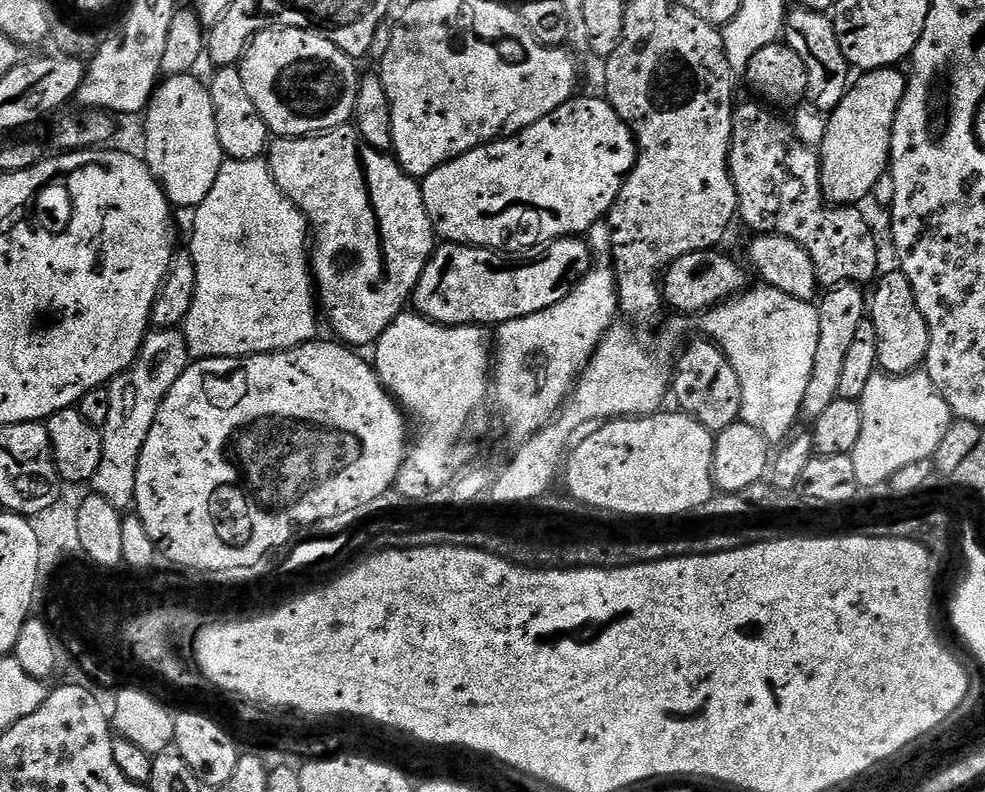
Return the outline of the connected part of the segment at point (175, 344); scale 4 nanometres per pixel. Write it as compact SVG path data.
M160 326L144 337L140 353L127 372L120 373L107 385L110 418L106 418L102 429L102 462L98 462L90 488L95 495L106 498L110 506L128 510L135 505L138 458L142 458L142 446L146 446L150 426L154 426L154 418L158 418L166 394L170 394L174 382L182 378L189 363L188 343L184 340L183 331Z

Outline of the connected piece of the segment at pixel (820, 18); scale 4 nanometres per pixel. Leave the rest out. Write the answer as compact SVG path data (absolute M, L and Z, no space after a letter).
M793 7L787 13L786 27L782 32L787 45L792 47L806 64L809 74L809 88L807 99L825 114L831 114L842 102L850 87L850 65L848 59L842 54L842 46L838 46L836 31L831 19L825 13L812 12L808 8Z

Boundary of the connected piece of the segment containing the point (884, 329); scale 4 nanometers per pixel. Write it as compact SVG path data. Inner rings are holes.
M899 270L887 272L875 281L876 293L870 296L870 318L878 333L878 368L889 376L905 376L907 372L917 371L923 365L928 356L930 334L906 274Z

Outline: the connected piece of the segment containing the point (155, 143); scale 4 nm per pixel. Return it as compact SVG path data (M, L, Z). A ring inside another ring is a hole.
M196 74L167 77L152 93L152 99L148 101L146 115L143 117L145 120L142 159L164 187L164 192L168 195L168 203L177 209L195 210L200 207L206 194L214 190L214 182L226 159L222 142L218 142L218 122L214 122L212 93L209 85L205 81L203 84L198 77L199 75Z

